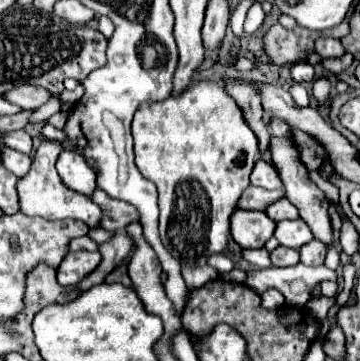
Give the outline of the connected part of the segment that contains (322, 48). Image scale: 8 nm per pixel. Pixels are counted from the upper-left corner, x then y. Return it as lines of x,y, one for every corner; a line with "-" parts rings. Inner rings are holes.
318,38
316,40
316,54
320,56
320,60
338,58
344,54
344,48
342,48
340,40
336,40
336,38

